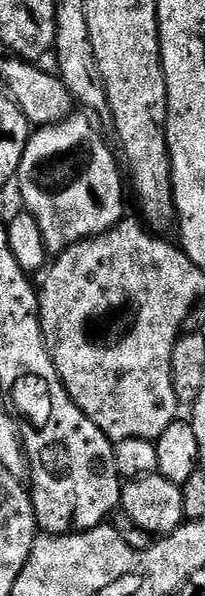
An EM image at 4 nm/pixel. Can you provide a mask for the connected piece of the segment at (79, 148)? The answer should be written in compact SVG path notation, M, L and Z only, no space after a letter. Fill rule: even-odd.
M73 113L68 118L61 120L59 123L54 125L45 125L38 128L29 138L17 176L17 186L19 185L21 195L26 203L24 206L38 222L42 237L44 238L45 248L53 255L64 254L70 247L80 241L96 237L98 235L104 235L105 232L112 229L113 226L123 220L127 213L127 211L125 211L125 199L123 197L123 181L121 179L121 173L119 171L115 155L109 147L104 135L99 131L98 127L100 128L100 126L86 114L79 114L81 115Z

